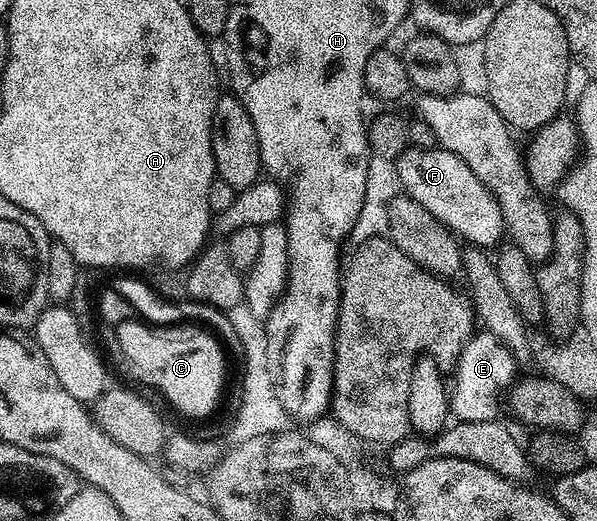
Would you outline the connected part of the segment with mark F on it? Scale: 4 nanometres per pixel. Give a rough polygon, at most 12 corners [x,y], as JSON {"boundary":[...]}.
{"boundary":[[407,147],[401,192],[463,242],[497,246],[498,201],[464,159]]}

